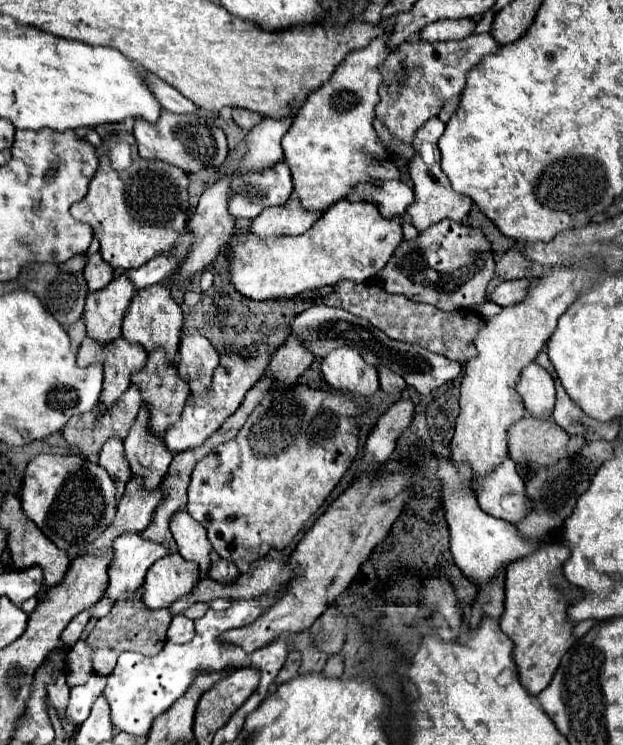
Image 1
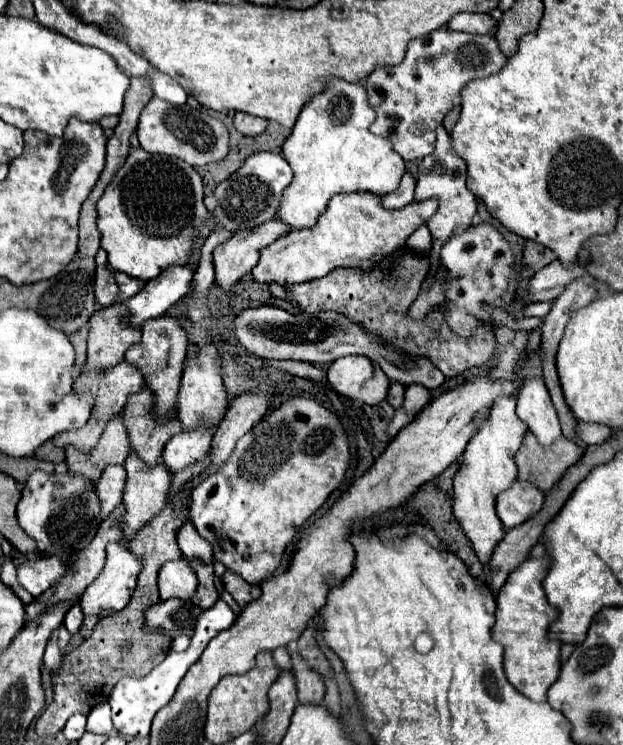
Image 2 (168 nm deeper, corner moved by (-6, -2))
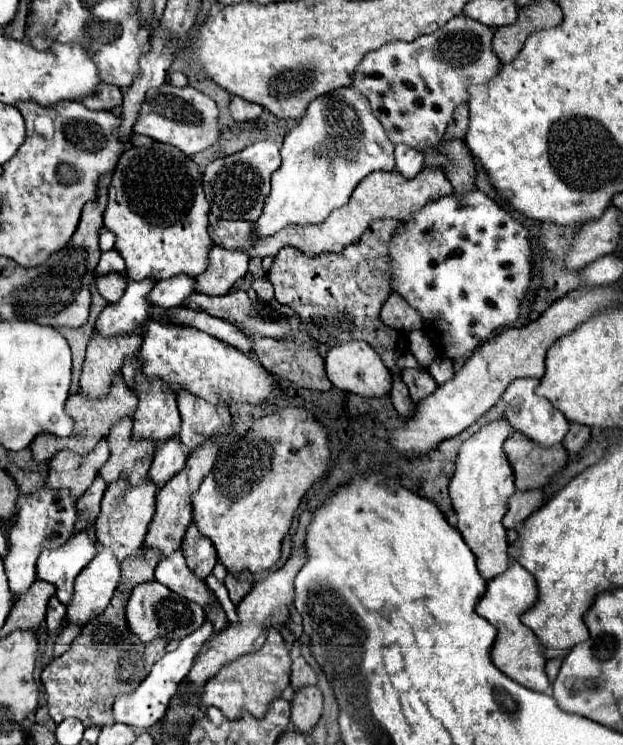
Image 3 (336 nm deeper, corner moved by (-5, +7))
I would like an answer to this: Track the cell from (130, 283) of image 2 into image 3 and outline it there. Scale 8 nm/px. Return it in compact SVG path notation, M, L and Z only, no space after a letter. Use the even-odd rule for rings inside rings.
M116 249L112 251L104 251L100 255L100 261L96 265L96 277L100 275L106 275L106 273L112 273L112 271L118 271L118 273L124 273L126 271L126 265L124 265L124 259L118 255Z

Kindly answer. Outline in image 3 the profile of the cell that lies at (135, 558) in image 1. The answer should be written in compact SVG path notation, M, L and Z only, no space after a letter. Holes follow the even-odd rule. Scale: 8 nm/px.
M98 547L96 557L78 573L76 581L74 581L74 595L70 599L70 603L66 605L66 619L68 623L74 625L84 625L90 619L98 617L110 603L114 589L118 587L120 581L120 563L114 559L114 553L110 551L110 547Z

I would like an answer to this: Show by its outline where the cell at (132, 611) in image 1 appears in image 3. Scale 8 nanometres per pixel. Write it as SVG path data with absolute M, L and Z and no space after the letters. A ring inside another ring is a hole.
M144 547L120 563L122 575L120 575L120 587L114 591L114 599L110 601L110 607L90 623L82 627L82 633L72 641L70 649L62 653L58 659L54 659L44 671L42 671L42 685L46 681L46 697L48 697L48 713L54 719L54 723L62 723L62 719L76 717L84 723L84 727L104 727L116 723L112 717L112 705L114 699L122 693L134 691L142 679L150 673L152 665L166 653L166 641L156 639L152 643L138 641L124 617L126 601L132 593L132 589L138 583L146 583L154 579L154 567L158 565L160 557L158 551L144 553Z

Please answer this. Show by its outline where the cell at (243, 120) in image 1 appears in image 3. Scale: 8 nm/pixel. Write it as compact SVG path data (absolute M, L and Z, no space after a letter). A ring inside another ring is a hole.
M232 97L232 101L230 101L230 113L236 121L254 121L260 117L262 111L264 111L264 107L250 103L242 97Z

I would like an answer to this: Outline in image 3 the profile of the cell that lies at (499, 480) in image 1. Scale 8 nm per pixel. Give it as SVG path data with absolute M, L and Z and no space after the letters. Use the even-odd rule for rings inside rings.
M516 491L508 499L508 511L504 515L504 527L516 527L528 515L532 515L544 503L544 491Z

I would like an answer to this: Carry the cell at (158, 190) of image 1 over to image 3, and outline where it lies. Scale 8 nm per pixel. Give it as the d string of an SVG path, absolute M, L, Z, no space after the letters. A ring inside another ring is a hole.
M156 143L152 147L128 147L120 157L112 183L108 187L108 205L104 211L104 227L116 233L116 249L126 261L126 275L132 281L170 279L174 275L198 277L208 267L208 251L212 247L208 235L208 201L198 179L198 165L176 147Z

